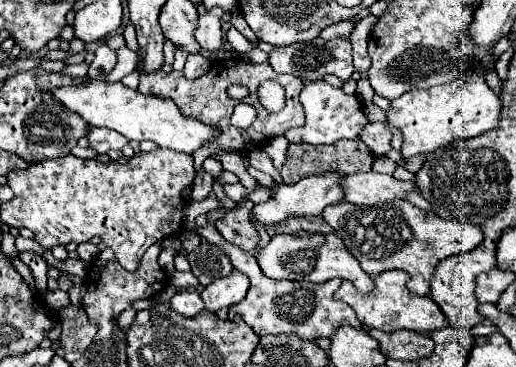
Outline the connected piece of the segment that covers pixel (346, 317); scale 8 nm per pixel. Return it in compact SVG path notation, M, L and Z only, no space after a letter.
M207 223L204 227L196 226L196 230L210 244L223 249L227 253L227 257L231 259L233 267L249 277L249 283L251 283L249 291L241 303L237 303L229 309L229 319L233 319L235 315L241 315L243 321L259 337L293 333L293 335L301 337L303 341L315 341L319 337L329 339L343 325L361 327L361 323L355 317L355 311L349 305L343 305L341 301L333 299L333 293L335 293L335 289L339 289L341 279L331 279L331 281L317 285L317 283L307 283L307 281L297 283L297 281L275 281L275 279L263 277L263 273L259 273L259 265L253 257L253 253L245 253L245 251L237 249L235 245L227 243L214 225Z

